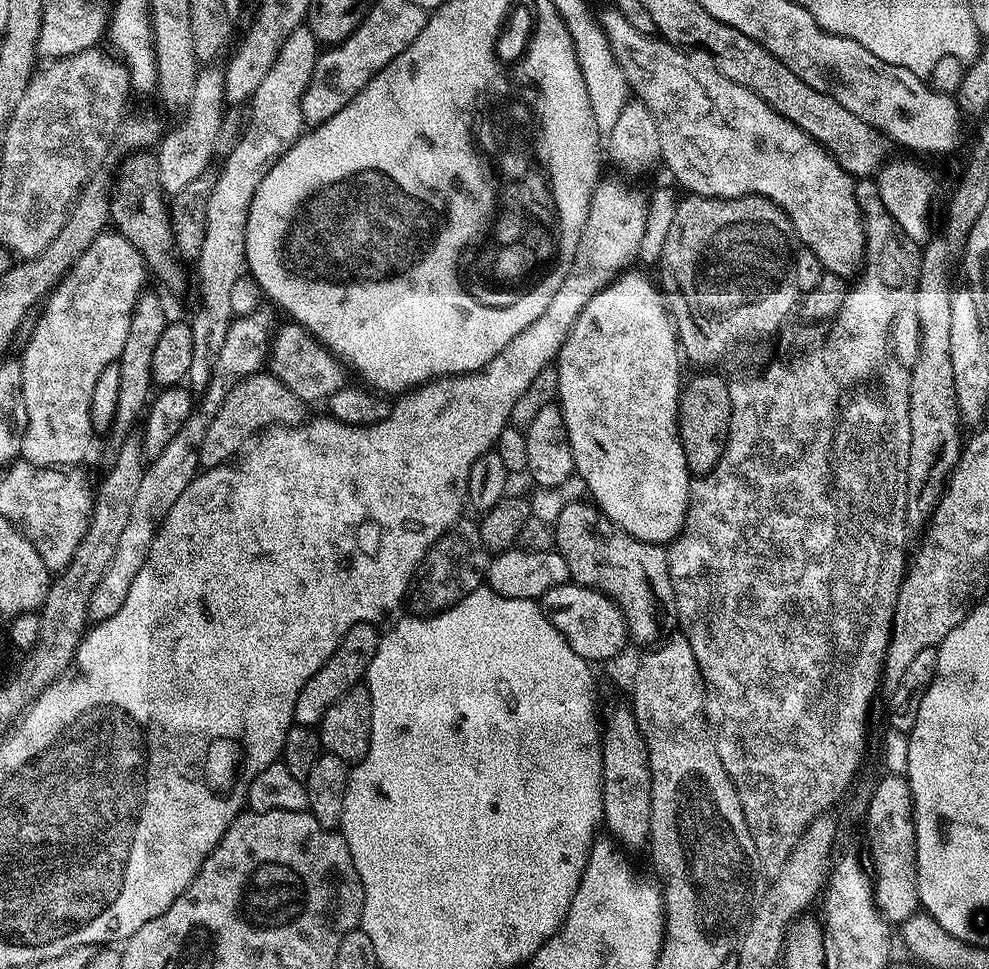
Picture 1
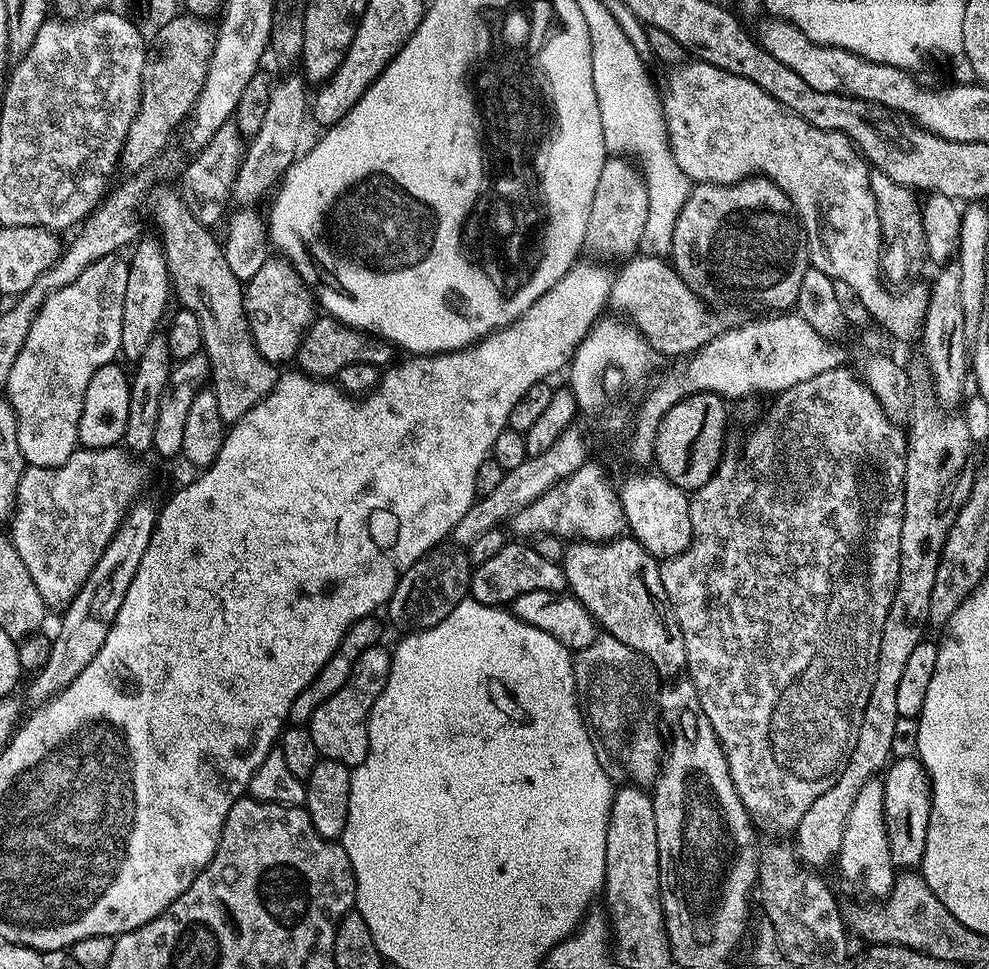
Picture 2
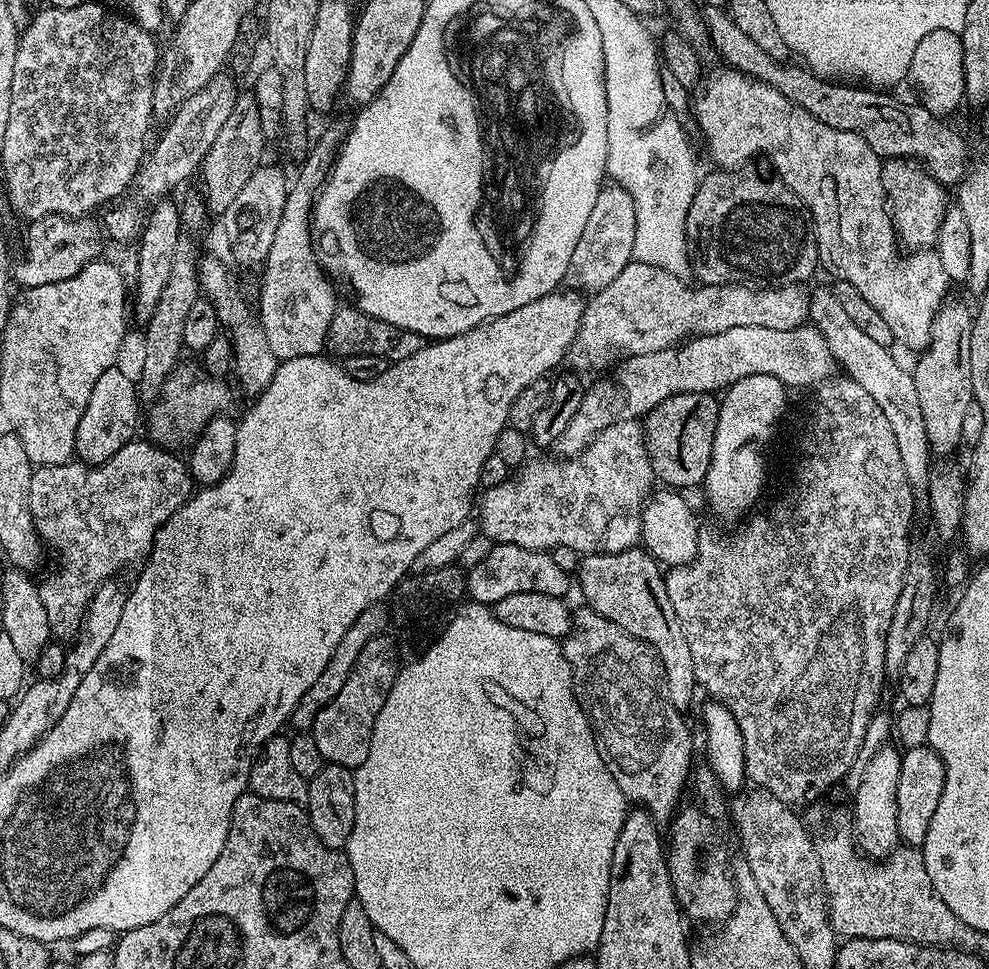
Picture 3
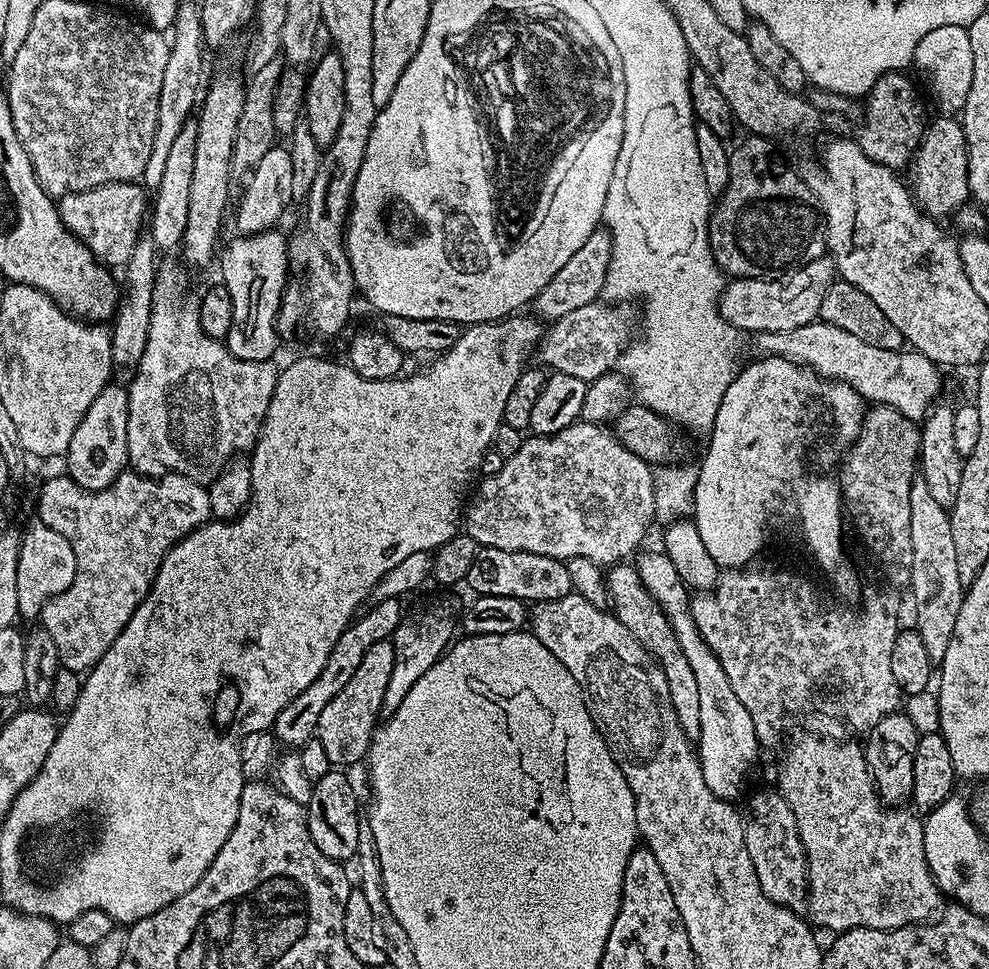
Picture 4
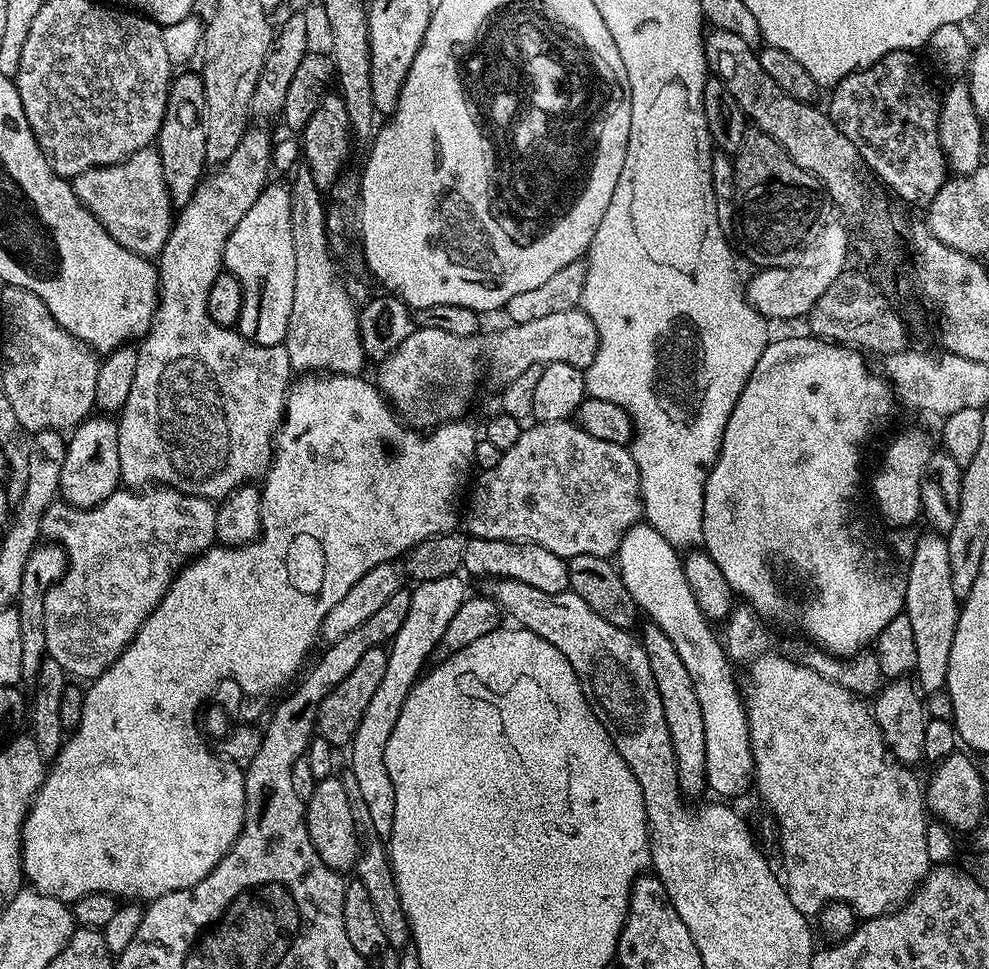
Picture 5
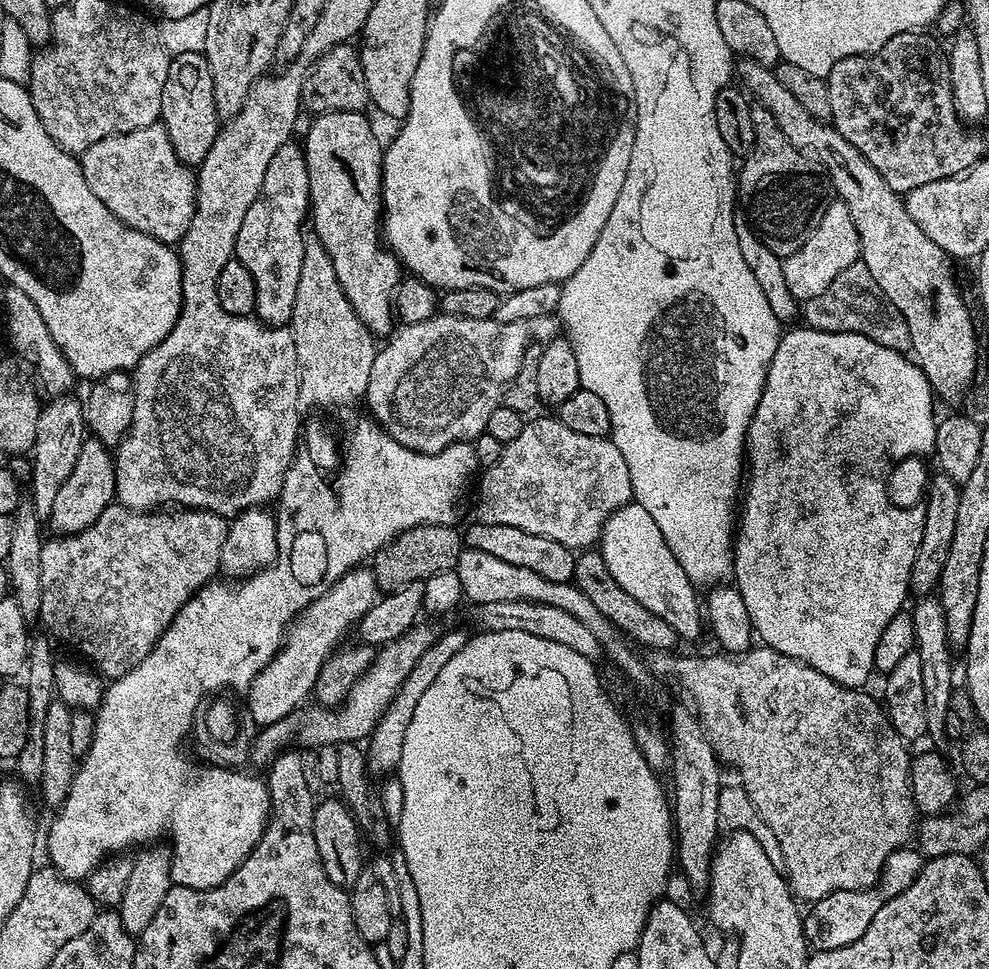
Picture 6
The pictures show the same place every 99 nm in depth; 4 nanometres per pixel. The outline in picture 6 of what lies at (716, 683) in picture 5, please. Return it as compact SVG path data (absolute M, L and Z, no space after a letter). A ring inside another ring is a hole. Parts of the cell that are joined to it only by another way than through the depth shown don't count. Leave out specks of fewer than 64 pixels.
M625 506L604 524L602 529L602 555L606 566L614 574L618 586L628 589L630 598L638 598L660 620L665 620L669 629L674 630L680 636L696 636L700 632L700 620L702 624L702 604L692 597L694 585L684 575L683 568L676 562L676 557L671 555L668 544L662 539L658 526L652 523L652 519L644 515L644 509L639 506Z

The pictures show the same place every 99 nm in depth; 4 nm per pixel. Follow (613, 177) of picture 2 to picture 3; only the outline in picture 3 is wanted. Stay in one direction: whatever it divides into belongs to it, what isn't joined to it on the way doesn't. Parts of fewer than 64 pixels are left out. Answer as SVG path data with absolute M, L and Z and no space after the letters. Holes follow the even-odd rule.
M612 182L601 188L598 202L594 202L594 210L590 210L590 222L586 222L586 230L578 242L572 245L570 266L566 270L563 283L569 289L579 290L584 294L601 292L626 266L633 263L634 250L634 198L619 184Z

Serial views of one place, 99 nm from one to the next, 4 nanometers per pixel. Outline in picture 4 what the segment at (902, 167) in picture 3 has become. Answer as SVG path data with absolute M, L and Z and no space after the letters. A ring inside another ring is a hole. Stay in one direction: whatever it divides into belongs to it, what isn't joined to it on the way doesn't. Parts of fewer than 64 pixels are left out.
M940 114L933 124L931 121L925 127L920 146L912 158L911 172L910 191L917 205L933 218L951 217L969 199L966 134L963 123L955 115Z

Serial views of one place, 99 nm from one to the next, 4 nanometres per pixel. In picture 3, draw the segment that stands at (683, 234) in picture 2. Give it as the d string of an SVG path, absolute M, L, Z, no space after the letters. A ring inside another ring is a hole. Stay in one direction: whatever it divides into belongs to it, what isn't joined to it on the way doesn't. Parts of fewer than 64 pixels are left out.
M745 166L735 170L712 170L708 177L696 185L694 202L686 218L688 243L694 259L690 272L705 284L746 284L749 286L785 286L803 285L815 274L820 264L820 255L816 245L816 233L812 231L812 222L808 207L780 181L780 177L759 172L756 166Z

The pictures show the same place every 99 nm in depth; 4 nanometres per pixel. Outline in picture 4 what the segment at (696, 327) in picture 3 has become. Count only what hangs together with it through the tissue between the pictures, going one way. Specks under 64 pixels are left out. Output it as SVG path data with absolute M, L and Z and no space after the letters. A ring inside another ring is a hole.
M827 255L785 271L779 278L746 276L727 281L720 297L720 315L735 324L743 333L789 332L817 319L826 290L834 283L834 265ZM604 302L587 304L578 306L570 310L570 314L551 321L538 343L541 360L539 363L552 372L574 374L574 378L582 378L586 382L607 375L619 361L620 354L626 347L620 316L612 308L615 307Z

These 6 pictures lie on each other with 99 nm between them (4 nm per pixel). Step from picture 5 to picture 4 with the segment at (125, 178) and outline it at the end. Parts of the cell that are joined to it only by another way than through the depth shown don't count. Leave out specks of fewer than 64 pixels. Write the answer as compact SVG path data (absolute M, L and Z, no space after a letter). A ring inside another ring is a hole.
M122 180L85 192L67 192L59 197L58 207L65 228L79 236L97 260L120 266L130 258L131 251L142 235L140 227L143 224L145 227L146 217L150 212L150 200L139 183Z

